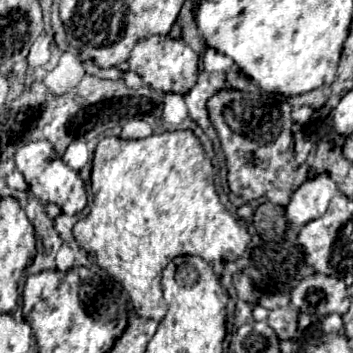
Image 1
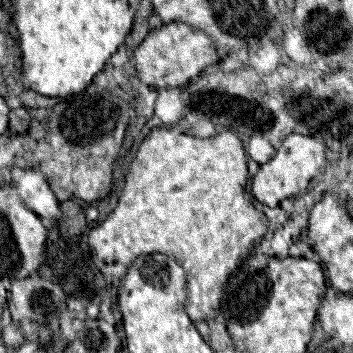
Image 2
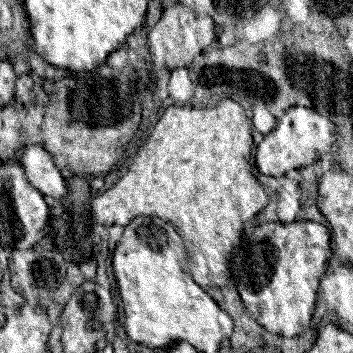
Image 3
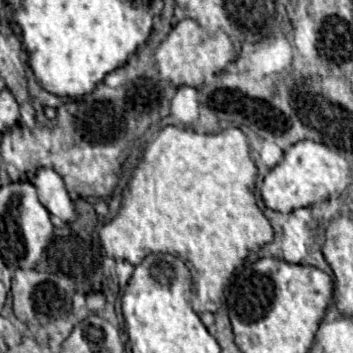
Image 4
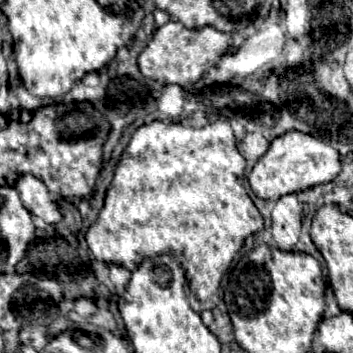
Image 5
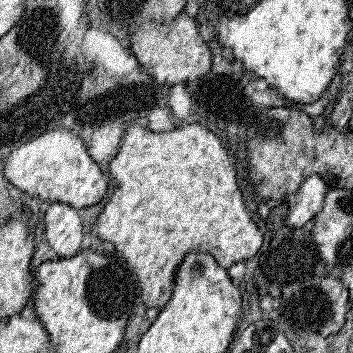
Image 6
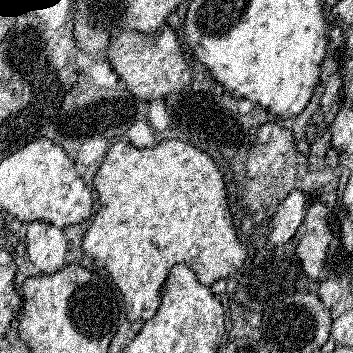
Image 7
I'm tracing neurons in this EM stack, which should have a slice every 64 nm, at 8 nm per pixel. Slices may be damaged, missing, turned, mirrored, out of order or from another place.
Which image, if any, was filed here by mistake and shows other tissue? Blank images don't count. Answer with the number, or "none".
none

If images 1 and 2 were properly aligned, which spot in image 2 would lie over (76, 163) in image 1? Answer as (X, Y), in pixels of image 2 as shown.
(262, 157)

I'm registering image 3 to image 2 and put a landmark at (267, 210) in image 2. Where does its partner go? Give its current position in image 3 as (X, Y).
(272, 181)

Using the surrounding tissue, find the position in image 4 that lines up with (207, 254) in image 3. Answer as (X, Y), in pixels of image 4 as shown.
(209, 281)

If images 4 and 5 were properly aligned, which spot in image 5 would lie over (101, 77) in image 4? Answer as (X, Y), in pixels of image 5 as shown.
(81, 76)

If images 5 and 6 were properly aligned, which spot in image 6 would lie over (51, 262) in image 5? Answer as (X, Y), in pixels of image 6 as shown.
(293, 265)

